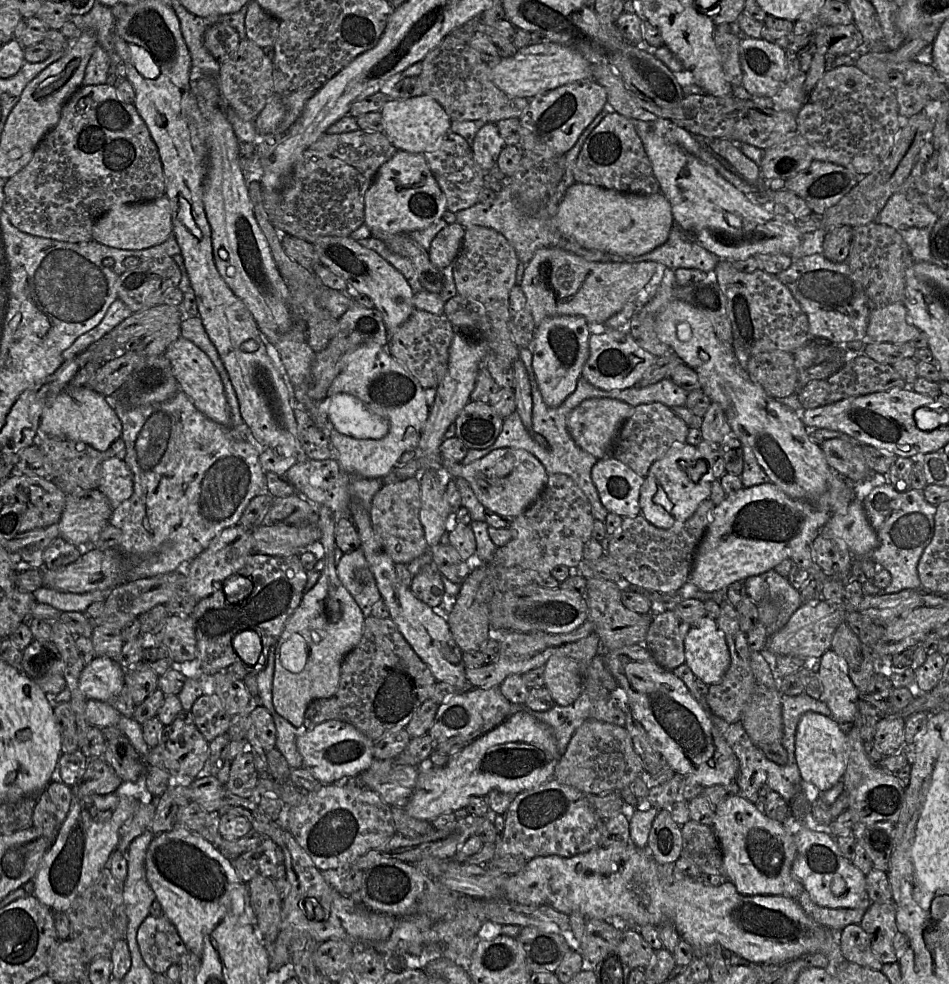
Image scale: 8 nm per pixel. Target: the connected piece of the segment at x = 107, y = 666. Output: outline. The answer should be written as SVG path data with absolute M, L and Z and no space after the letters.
M95 656L81 672L79 689L87 700L114 702L124 688L124 669L105 656Z

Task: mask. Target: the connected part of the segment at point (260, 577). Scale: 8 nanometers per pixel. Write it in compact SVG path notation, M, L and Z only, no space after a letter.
M251 553L243 567L215 587L208 596L196 604L190 614L196 637L197 657L208 675L224 671L233 663L242 663L232 647L233 637L244 630L258 634L262 649L257 663L248 667L249 673L258 673L266 666L271 648L275 649L283 627L299 605L307 575L299 554L271 556Z

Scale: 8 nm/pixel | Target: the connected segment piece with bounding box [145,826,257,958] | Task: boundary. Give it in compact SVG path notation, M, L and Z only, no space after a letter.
M183 826L155 835L147 849L145 873L164 915L176 927L188 951L202 957L204 938L228 914L241 924L257 925L247 883L213 843Z

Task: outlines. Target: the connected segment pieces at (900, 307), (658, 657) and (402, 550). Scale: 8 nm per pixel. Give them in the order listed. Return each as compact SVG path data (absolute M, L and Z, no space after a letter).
M903 303L875 307L869 316L866 338L868 343L902 344L914 340L921 331L909 320Z
M673 610L654 614L644 645L659 666L673 671L685 663L684 639L690 628Z
M418 477L385 483L373 496L369 510L374 531L394 563L408 564L429 551L420 522L420 482Z

